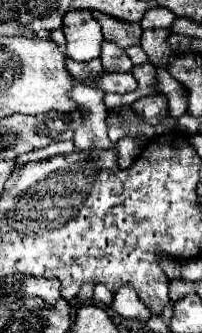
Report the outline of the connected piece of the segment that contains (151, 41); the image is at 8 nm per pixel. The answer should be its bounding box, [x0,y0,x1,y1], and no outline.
[141,29,171,67]

